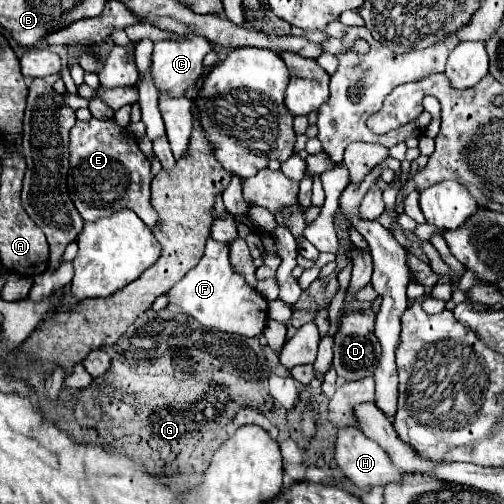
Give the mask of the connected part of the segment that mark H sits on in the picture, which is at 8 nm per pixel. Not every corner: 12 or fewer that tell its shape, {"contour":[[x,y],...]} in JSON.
{"contour":[[338,430],[336,462],[364,492],[400,484],[388,454],[362,430]]}

